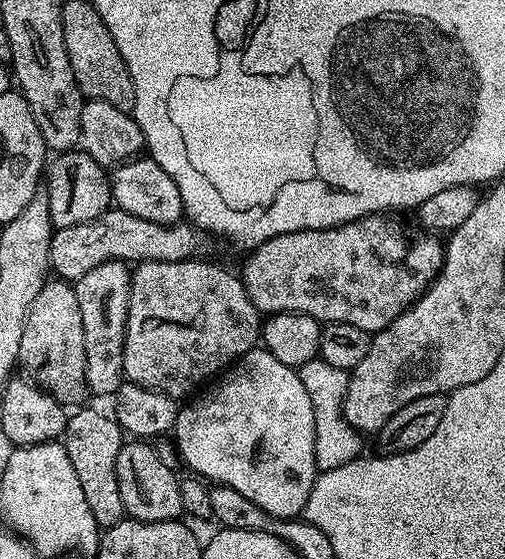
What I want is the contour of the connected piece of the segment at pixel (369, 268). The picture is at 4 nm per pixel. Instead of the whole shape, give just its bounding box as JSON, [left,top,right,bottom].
[239,214,445,334]

